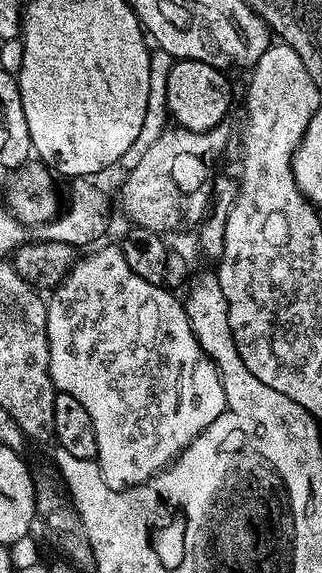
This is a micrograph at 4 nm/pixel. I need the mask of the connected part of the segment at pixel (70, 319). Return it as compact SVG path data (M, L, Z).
M116 244L109 245L106 249L101 248L94 248L92 250L94 253L90 257L82 256L69 274L61 280L61 284L52 290L51 296L48 298L49 374L53 380L54 390L69 393L75 399L79 399L79 403L83 403L87 415L91 415L91 421L97 435L95 461L99 466L101 476L114 486L128 487L142 485L144 481L149 481L157 476L162 469L176 461L179 454L208 425L215 423L215 419L219 419L219 415L225 410L225 388L221 382L219 366L203 351L197 334L193 331L193 324L189 322L189 316L185 314L184 304L180 300L176 301L172 297L174 294L164 284L149 283L147 279L135 275L135 271L131 271L127 259L121 254L121 250Z

